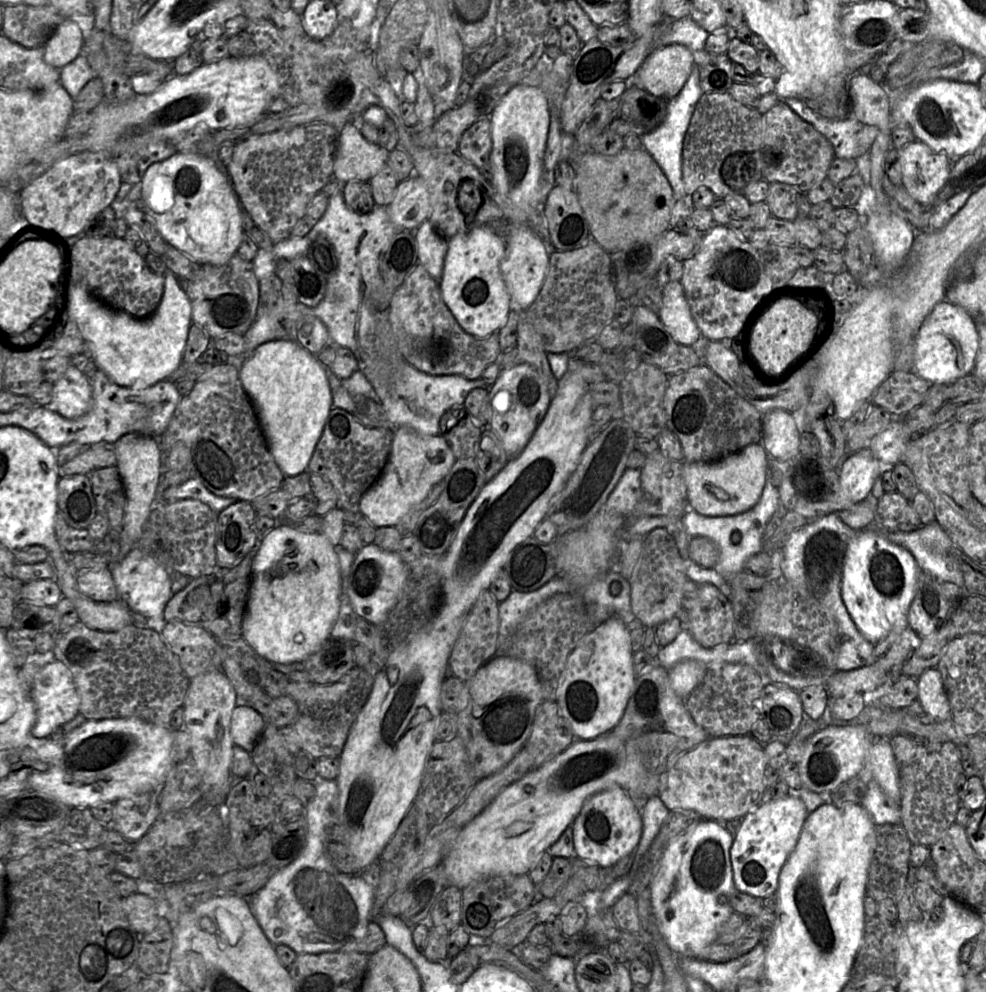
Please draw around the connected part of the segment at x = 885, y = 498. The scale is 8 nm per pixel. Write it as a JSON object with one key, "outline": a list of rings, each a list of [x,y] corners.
{"outline":[[[898,491],[884,492],[878,499],[875,523],[895,532],[910,532],[922,526],[911,502]]]}

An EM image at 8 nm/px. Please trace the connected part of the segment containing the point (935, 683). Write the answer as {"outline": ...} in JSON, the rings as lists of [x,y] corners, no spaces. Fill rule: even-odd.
{"outline":[[[937,667],[926,669],[918,678],[917,700],[925,713],[938,720],[952,719],[952,709]]]}

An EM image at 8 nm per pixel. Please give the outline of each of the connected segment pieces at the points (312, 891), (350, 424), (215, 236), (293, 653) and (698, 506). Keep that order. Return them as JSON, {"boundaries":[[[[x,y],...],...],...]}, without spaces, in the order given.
{"boundaries":[[[[323,780],[318,784],[314,799],[305,807],[307,841],[302,854],[288,866],[276,870],[268,882],[253,897],[249,897],[259,926],[274,946],[288,946],[297,954],[358,951],[367,927],[373,921],[375,884],[372,885],[360,874],[348,875],[337,871],[326,853],[326,831],[331,823],[336,822],[338,800],[339,784],[335,780]]],[[[332,407],[325,422],[321,437],[317,442],[308,469],[325,477],[337,493],[337,508],[341,510],[357,507],[366,491],[381,475],[392,446],[393,431],[382,427],[368,427],[356,420],[348,411]]],[[[176,153],[164,161],[154,163],[141,180],[141,193],[143,211],[162,238],[196,263],[223,265],[236,254],[243,234],[240,201],[227,171],[220,170],[212,160],[194,154]]],[[[278,523],[264,536],[253,562],[242,637],[272,663],[304,661],[330,637],[339,610],[337,548],[322,533],[303,533]]],[[[762,443],[751,444],[741,451],[714,462],[685,462],[689,510],[705,516],[728,516],[746,512],[761,498],[769,466]]]]}

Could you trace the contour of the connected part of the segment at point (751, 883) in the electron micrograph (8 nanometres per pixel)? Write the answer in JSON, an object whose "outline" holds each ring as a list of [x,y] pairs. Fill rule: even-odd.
{"outline":[[[791,793],[781,799],[766,801],[765,798],[765,801],[756,809],[743,817],[741,826],[734,836],[733,844],[730,849],[733,881],[738,892],[744,892],[762,899],[778,890],[780,872],[790,853],[797,845],[808,814],[802,800]]]}

